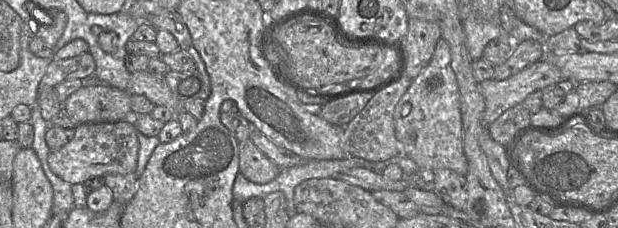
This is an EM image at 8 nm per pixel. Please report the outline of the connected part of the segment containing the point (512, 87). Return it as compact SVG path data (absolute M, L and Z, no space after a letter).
M539 60L504 80L484 80L478 89L485 102L483 124L488 127L509 108L521 104L534 91L563 80L561 70L544 60Z

